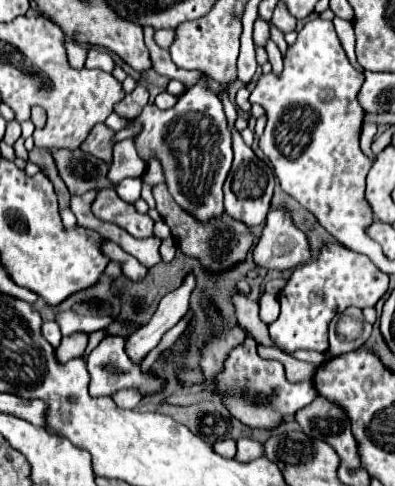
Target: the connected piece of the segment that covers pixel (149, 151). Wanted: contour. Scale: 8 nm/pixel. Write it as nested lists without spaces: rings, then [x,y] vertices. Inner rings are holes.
[[[200,81],[166,111],[158,109],[154,103],[148,103],[136,119],[124,119],[116,113],[106,119],[106,125],[112,131],[120,131],[132,123],[142,125],[142,131],[134,135],[136,151],[144,161],[160,161],[168,191],[174,201],[184,211],[192,213],[192,217],[196,217],[200,223],[220,217],[224,213],[222,185],[232,165],[232,137],[226,125],[222,101]]]

